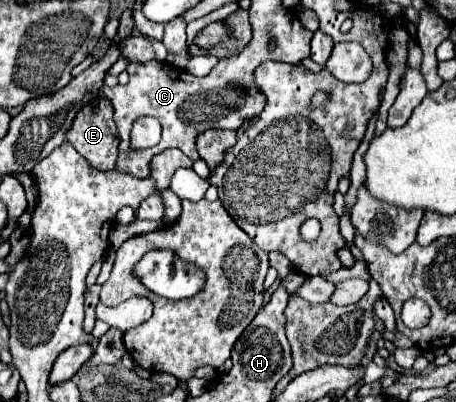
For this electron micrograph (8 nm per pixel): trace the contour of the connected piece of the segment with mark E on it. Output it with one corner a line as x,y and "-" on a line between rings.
101,96
77,114
67,142
97,170
113,170
117,160
117,134
111,104

